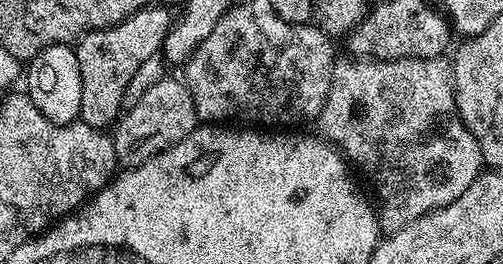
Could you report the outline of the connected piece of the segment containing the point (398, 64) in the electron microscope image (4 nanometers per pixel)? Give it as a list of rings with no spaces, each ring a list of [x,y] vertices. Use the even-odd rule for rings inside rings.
[[[443,57],[437,59],[346,58],[340,58],[335,64],[331,74],[327,104],[324,105],[323,112],[319,114],[317,126],[320,127],[318,130],[321,132],[322,138],[329,143],[334,143],[343,152],[343,157],[348,164],[355,169],[360,167],[367,174],[368,181],[375,186],[375,191],[379,194],[380,201],[383,202],[383,208],[380,206],[377,211],[380,232],[390,233],[397,229],[405,229],[405,225],[409,225],[409,221],[417,221],[417,217],[438,207],[449,205],[449,201],[457,201],[457,197],[461,197],[461,193],[465,193],[465,189],[469,189],[469,185],[473,185],[475,178],[484,170],[485,164],[473,133],[469,133],[467,126],[459,119],[459,110],[455,108],[455,73],[452,64]]]

